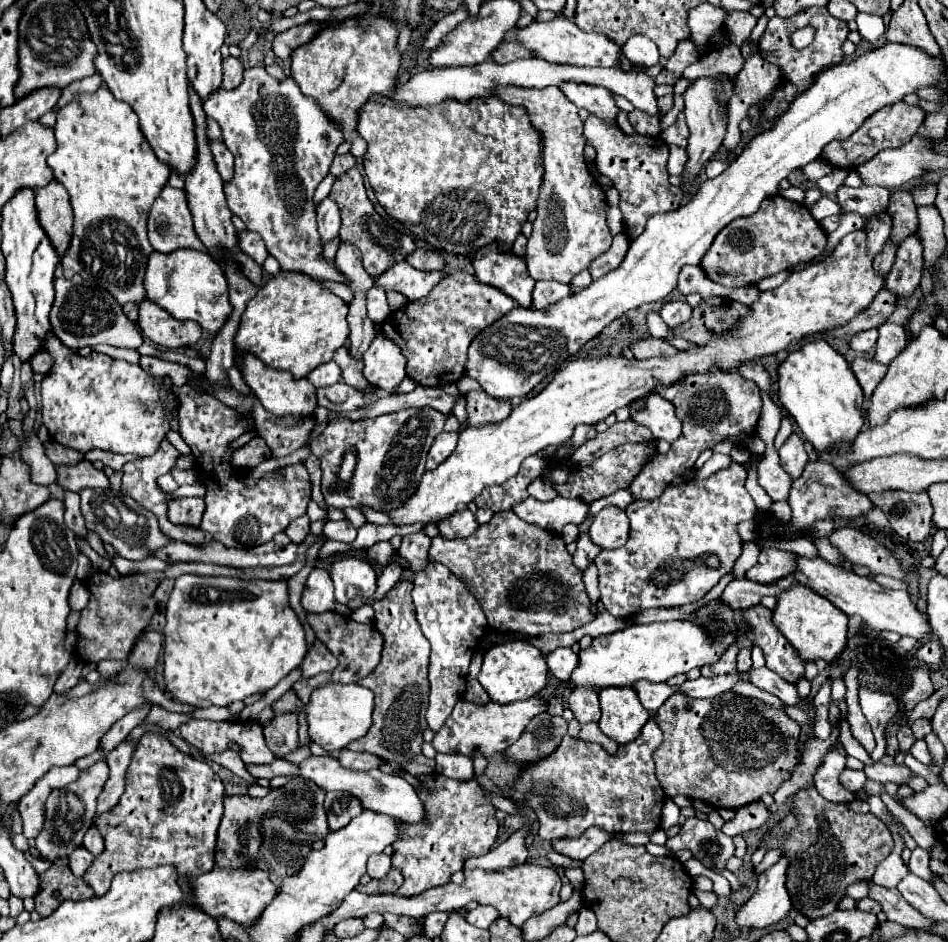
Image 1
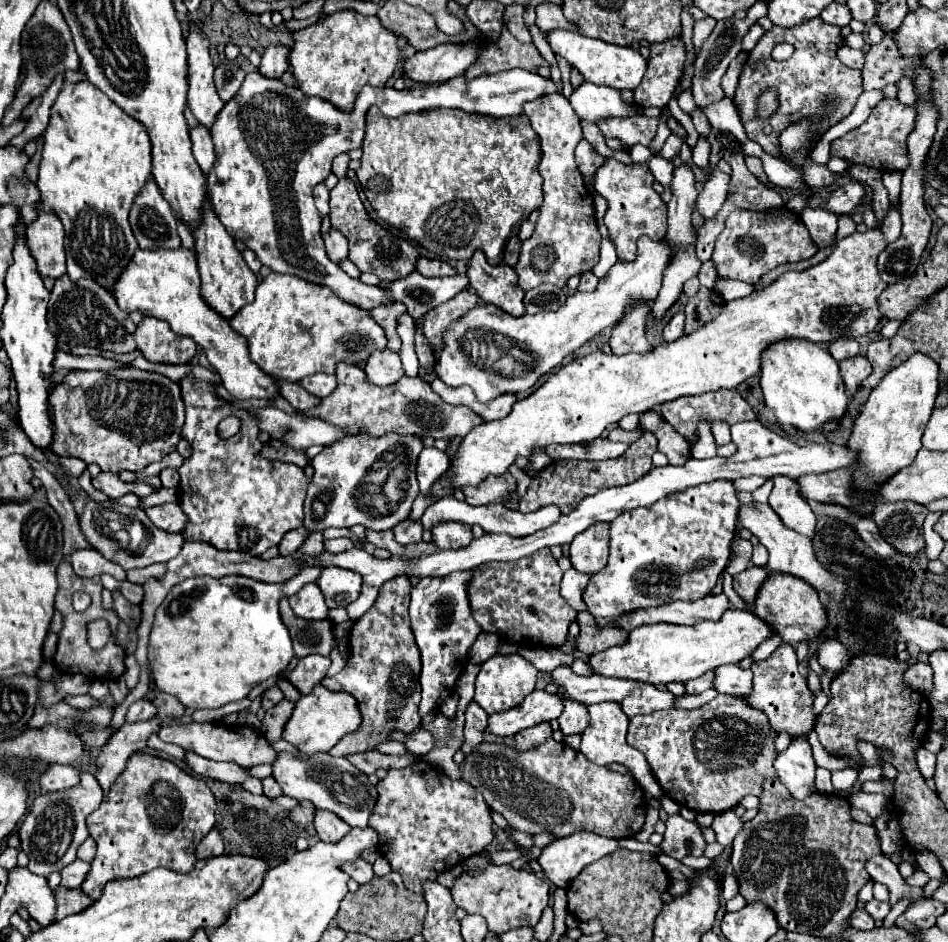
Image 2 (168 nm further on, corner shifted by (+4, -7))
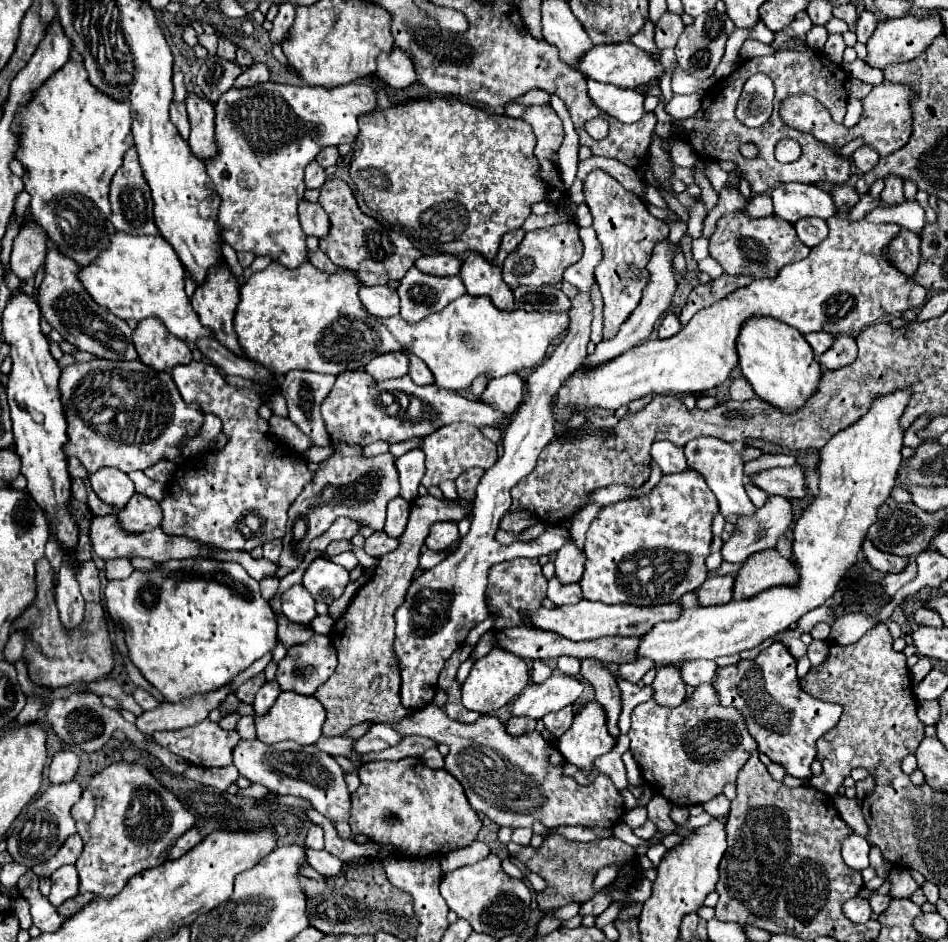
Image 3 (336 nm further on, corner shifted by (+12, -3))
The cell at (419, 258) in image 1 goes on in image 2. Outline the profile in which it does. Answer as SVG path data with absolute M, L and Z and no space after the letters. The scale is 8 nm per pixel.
M419 258L415 264L415 270L421 272L423 276L455 276L457 270L445 262L445 260L437 260L437 258Z

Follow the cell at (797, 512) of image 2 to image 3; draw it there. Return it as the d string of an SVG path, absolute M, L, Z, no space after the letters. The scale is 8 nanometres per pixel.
M769 496L767 504L761 506L755 516L737 516L735 522L735 534L731 534L731 538L723 544L721 548L721 556L725 562L737 564L747 560L751 554L759 552L759 550L767 550L767 548L775 548L775 542L781 534L785 534L789 530L793 522L793 512L791 512L791 504L787 498L783 496Z

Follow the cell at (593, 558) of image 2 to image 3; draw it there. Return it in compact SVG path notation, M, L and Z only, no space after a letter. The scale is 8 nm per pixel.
M569 540L559 552L555 560L555 578L561 584L573 584L579 582L585 570L585 554L579 550L573 540Z

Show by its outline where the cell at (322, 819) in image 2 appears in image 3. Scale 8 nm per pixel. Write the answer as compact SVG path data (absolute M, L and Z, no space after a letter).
M311 826L309 828L309 834L307 834L307 840L305 840L307 848L313 848L313 850L323 850L323 830L321 826Z

